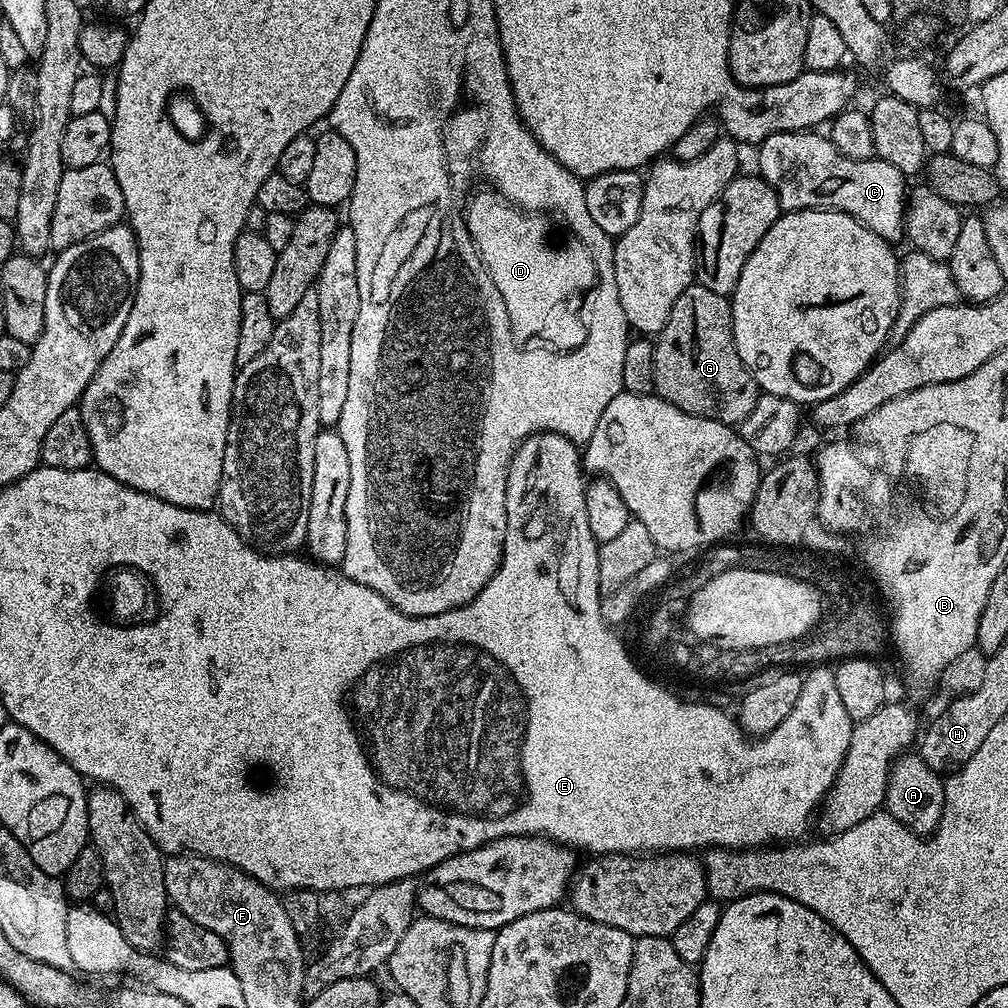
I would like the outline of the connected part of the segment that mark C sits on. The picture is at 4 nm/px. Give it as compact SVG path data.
M816 130L770 134L758 145L758 152L759 175L778 194L784 212L827 208L829 212L850 214L850 218L862 222L883 240L896 242L904 236L906 178L890 162L846 158L827 135Z

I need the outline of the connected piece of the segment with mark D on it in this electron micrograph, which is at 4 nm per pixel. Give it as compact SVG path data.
M495 190L478 193L477 196L469 202L468 213L463 213L462 219L472 239L472 245L476 247L476 253L480 255L480 261L486 266L490 282L494 282L494 286L498 286L498 294L502 294L502 302L506 302L506 314L510 322L510 330L517 341L545 340L546 343L553 344L553 346L556 347L553 349L556 350L571 350L582 346L582 342L588 333L586 323L586 297L596 284L596 263L594 262L594 258L590 258L590 250L586 250L584 243L567 230L561 230L561 232L559 232L559 230L548 221L551 219L549 219L547 215L533 214L525 212L515 206L510 206L508 201Z

